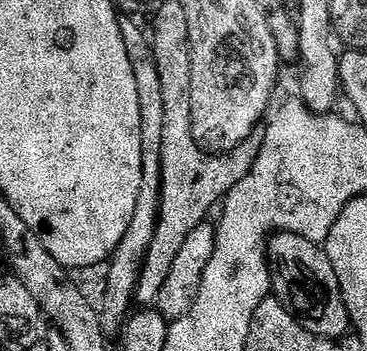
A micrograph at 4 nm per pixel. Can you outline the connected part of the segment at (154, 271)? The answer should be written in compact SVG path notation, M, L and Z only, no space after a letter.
M186 93L180 94L180 139L162 138L162 177L160 215L152 243L147 251L142 266L135 300L142 307L155 304L166 277L182 245L186 245L186 237L194 233L194 229L209 218L212 206L219 204L250 173L254 161L264 144L264 132L257 129L250 133L234 150L227 153L209 153L200 148L192 140L191 104Z

